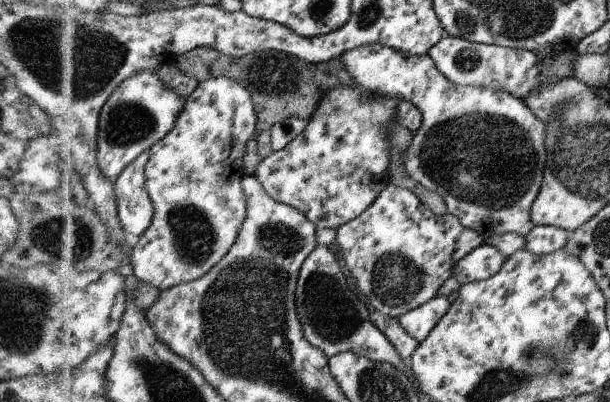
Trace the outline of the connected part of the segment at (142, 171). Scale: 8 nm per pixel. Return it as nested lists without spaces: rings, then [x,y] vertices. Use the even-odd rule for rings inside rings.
[[[149,149],[135,159],[116,181],[120,218],[127,235],[135,240],[147,233],[157,213],[147,179],[151,152]]]

